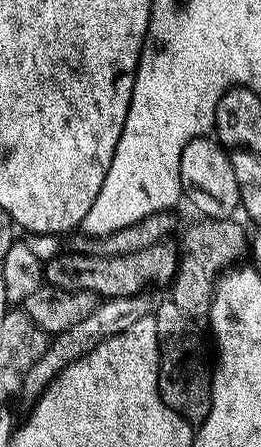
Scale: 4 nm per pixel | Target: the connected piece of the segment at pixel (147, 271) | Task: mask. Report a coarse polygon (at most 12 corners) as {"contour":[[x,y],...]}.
{"contour":[[177,247],[134,256],[53,253],[47,285],[104,300],[167,287]]}

